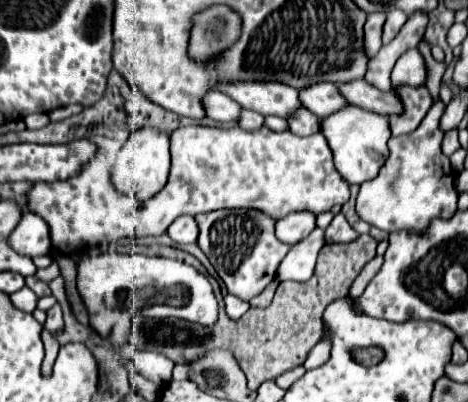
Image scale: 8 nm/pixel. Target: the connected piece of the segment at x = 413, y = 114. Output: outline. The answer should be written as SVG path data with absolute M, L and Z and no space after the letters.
M401 84L401 86L393 88L393 90L397 92L399 100L403 102L403 112L389 116L391 136L409 134L421 124L427 110L431 108L431 94L429 94L427 86L413 88L413 86Z

